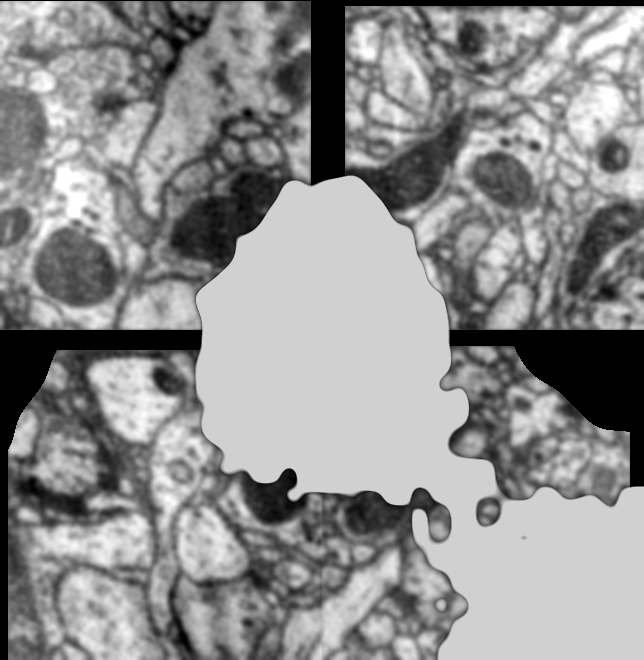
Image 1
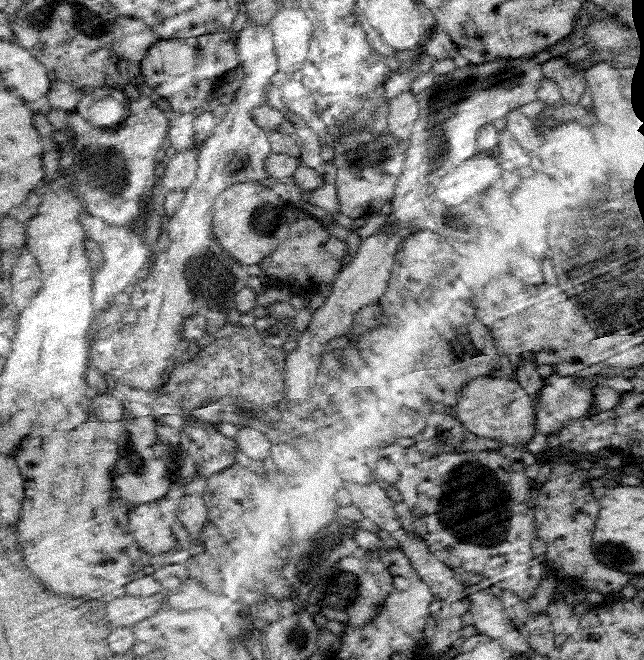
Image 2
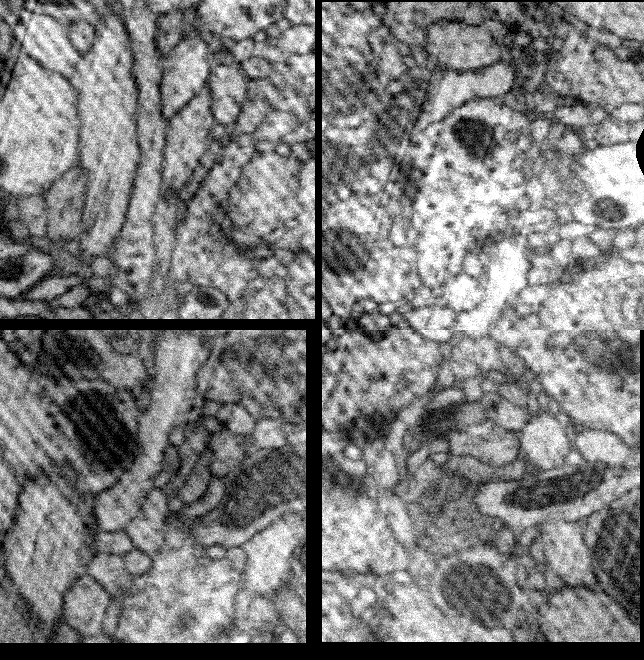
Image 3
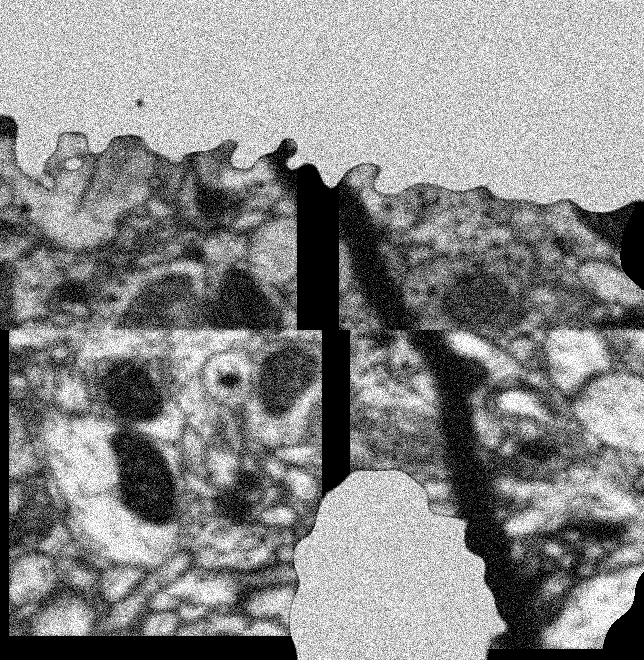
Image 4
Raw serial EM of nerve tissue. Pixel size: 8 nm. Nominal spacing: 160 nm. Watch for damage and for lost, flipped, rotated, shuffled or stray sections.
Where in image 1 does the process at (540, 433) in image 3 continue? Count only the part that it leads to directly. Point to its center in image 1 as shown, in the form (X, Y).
(361, 43)

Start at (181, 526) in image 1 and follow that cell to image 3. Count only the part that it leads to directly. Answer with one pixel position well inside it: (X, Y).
(464, 48)

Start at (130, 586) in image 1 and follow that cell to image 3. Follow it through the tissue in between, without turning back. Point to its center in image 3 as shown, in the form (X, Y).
(591, 628)

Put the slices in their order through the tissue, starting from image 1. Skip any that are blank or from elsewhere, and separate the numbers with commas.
1, 2, 3, 4

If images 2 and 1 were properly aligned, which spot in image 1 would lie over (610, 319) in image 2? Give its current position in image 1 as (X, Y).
(26, 586)

